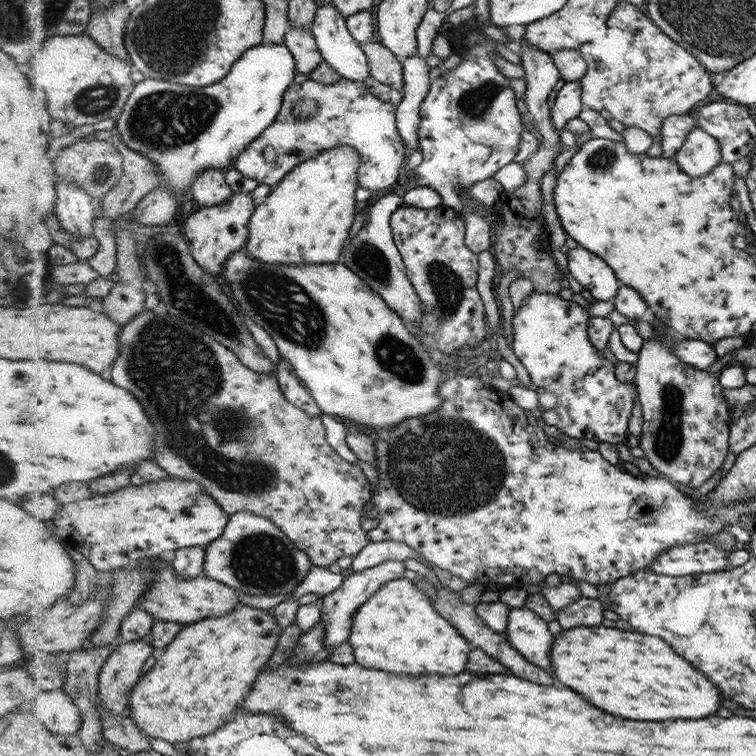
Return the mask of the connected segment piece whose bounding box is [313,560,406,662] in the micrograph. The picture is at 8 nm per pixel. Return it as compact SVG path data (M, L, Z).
M386 560L386 562L378 564L378 566L349 575L346 574L346 578L342 581L340 587L322 598L320 621L322 622L322 626L324 626L324 648L319 655L316 655L313 661L328 661L330 650L336 648L336 646L340 646L340 644L344 644L351 636L352 618L354 618L356 608L360 608L366 600L375 595L383 584L390 582L390 580L398 580L404 577L404 572L406 572L404 562L400 562L400 560Z

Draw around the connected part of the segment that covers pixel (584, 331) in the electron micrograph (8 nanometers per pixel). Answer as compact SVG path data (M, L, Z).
M532 292L523 300L518 312L514 312L512 348L518 360L526 367L532 387L540 391L554 392L558 398L556 410L560 415L560 420L546 422L546 424L556 426L558 430L572 438L586 438L586 440L595 440L598 443L624 443L628 437L628 427L638 392L633 382L618 381L614 375L616 364L604 358L603 354L592 346L592 340L588 336L589 320L588 309L572 300L565 300L559 295Z

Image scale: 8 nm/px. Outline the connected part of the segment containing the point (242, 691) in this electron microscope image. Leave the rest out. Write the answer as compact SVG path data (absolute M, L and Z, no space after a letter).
M240 604L236 610L226 614L226 616L214 616L212 618L202 620L196 624L187 625L184 630L176 637L176 640L166 649L159 661L148 671L142 675L140 682L132 689L128 714L134 720L134 723L152 739L164 739L170 742L188 742L203 738L220 731L224 726L236 721L245 711L243 707L247 702L248 696L251 696L252 689L255 687L256 680L264 671L264 668L270 666L270 662L279 647L280 642L280 622L276 620L272 610L263 610L254 608L246 604Z

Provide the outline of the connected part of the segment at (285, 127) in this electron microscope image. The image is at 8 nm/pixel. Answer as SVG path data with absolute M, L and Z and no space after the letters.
M341 78L334 84L322 84L307 79L288 88L282 101L280 115L268 130L252 143L251 146L239 156L236 168L243 173L246 181L257 180L261 184L268 184L275 190L280 186L280 180L304 160L317 156L324 150L336 146L352 146L360 154L359 180L360 188L368 188L371 192L388 189L404 169L406 162L406 146L398 129L398 108L392 103L380 100L368 91L364 81Z

